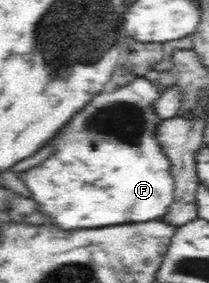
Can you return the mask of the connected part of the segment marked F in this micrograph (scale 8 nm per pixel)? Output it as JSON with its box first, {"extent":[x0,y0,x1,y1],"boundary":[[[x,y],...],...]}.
{"extent":[20,76,174,229],"boundary":[[[153,76],[138,77],[121,87],[101,90],[93,101],[73,117],[73,121],[53,139],[53,155],[20,177],[32,193],[40,213],[61,229],[97,229],[121,224],[157,220],[167,214],[174,200],[174,177],[171,162],[156,140],[156,125],[163,119],[155,116],[152,103],[162,90]]]}

